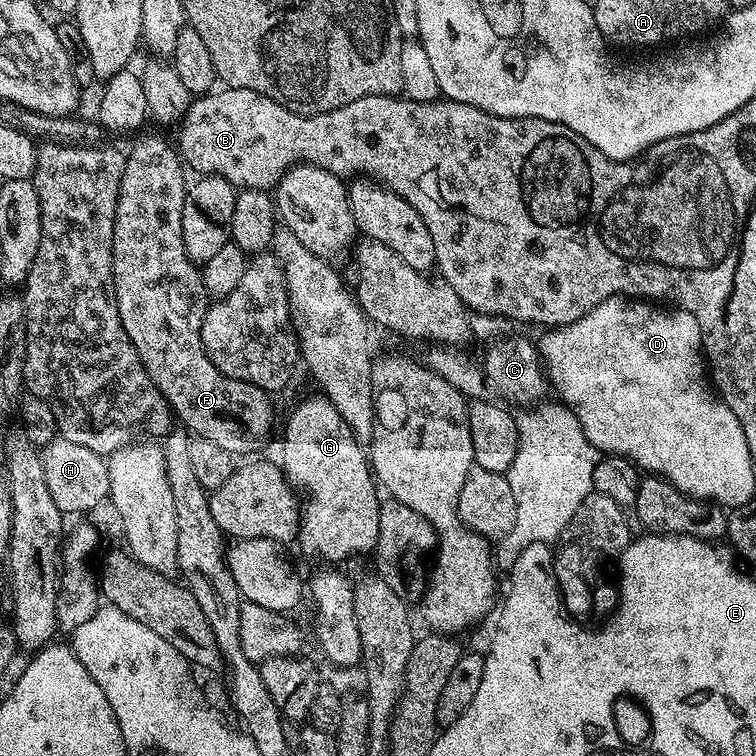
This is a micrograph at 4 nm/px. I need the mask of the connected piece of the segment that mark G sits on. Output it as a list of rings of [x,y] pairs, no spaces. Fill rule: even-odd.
[[[312,396],[289,414],[284,424],[284,449],[278,460],[288,484],[302,494],[298,545],[306,555],[329,560],[329,565],[336,566],[339,560],[373,551],[378,542],[378,514],[382,500],[380,496],[376,497],[378,486],[365,447],[356,440],[331,399]]]

